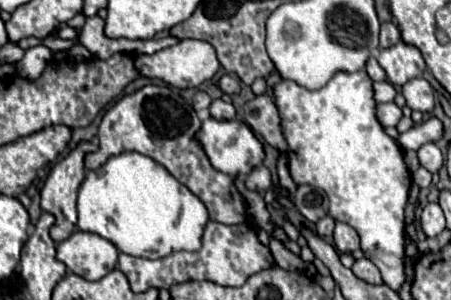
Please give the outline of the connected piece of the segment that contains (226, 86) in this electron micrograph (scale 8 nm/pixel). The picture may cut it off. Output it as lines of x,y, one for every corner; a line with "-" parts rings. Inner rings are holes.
224,75
220,81
218,81
220,89
228,95
238,95
240,93
240,79
232,77
232,75

